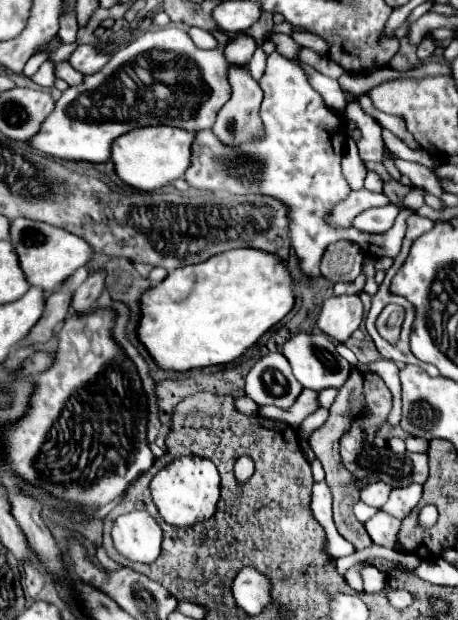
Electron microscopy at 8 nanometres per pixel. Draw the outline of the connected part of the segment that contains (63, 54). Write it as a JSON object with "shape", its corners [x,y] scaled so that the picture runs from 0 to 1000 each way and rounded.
{"shape":[[[135,69],[127,82],[118,82],[118,85],[109,82],[109,95],[114,95],[114,98],[148,98],[166,79],[170,79],[170,69],[166,69],[166,73],[144,73],[144,69]]]}

